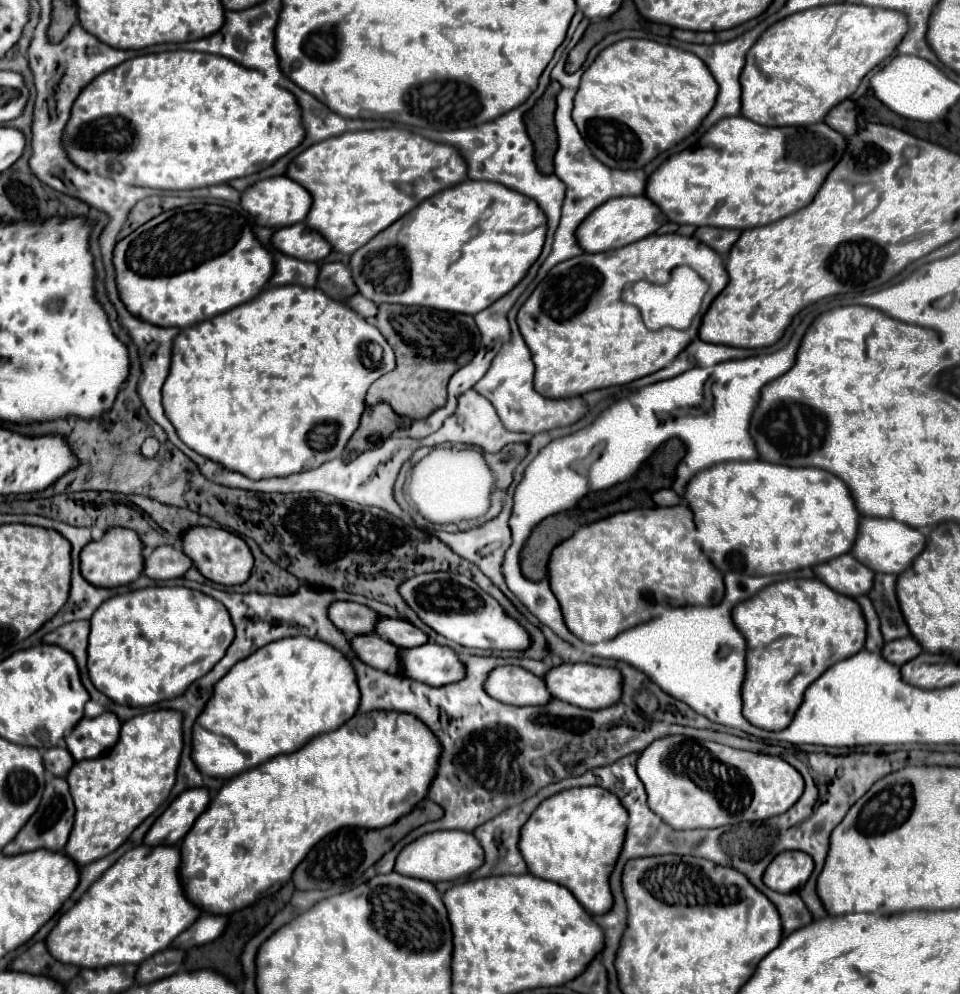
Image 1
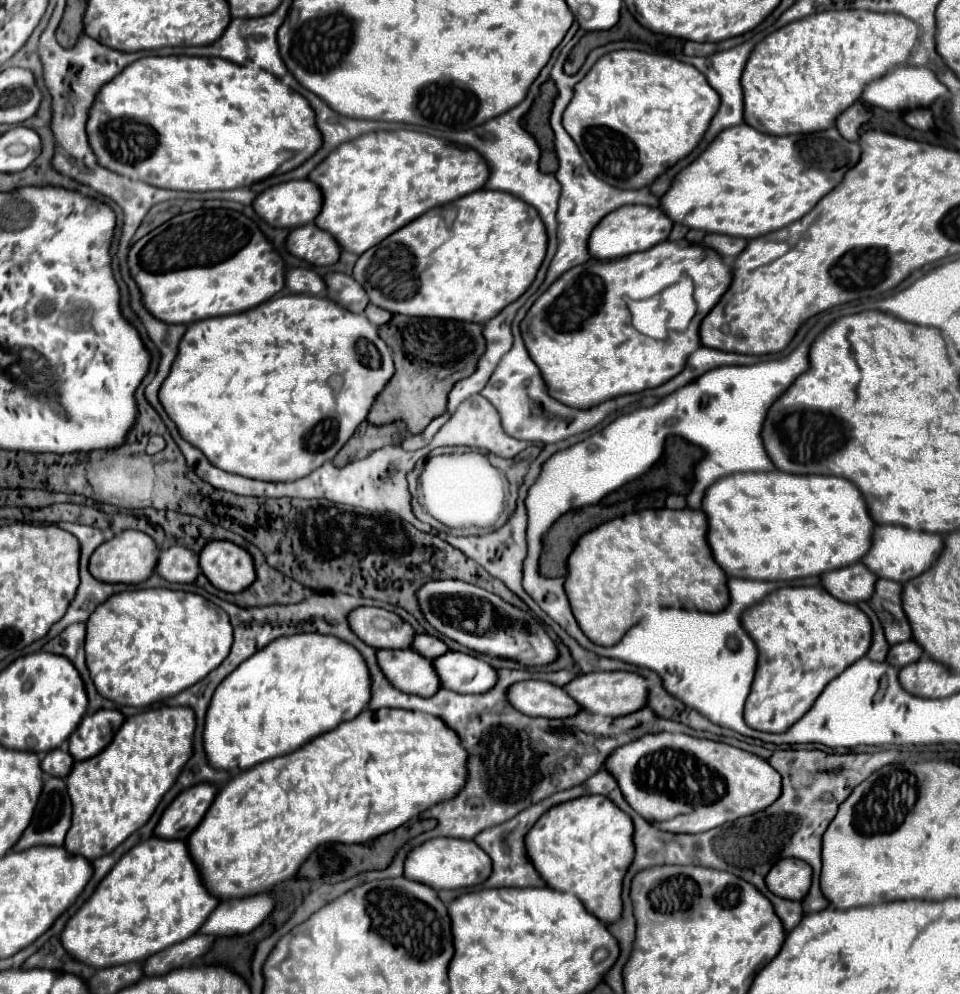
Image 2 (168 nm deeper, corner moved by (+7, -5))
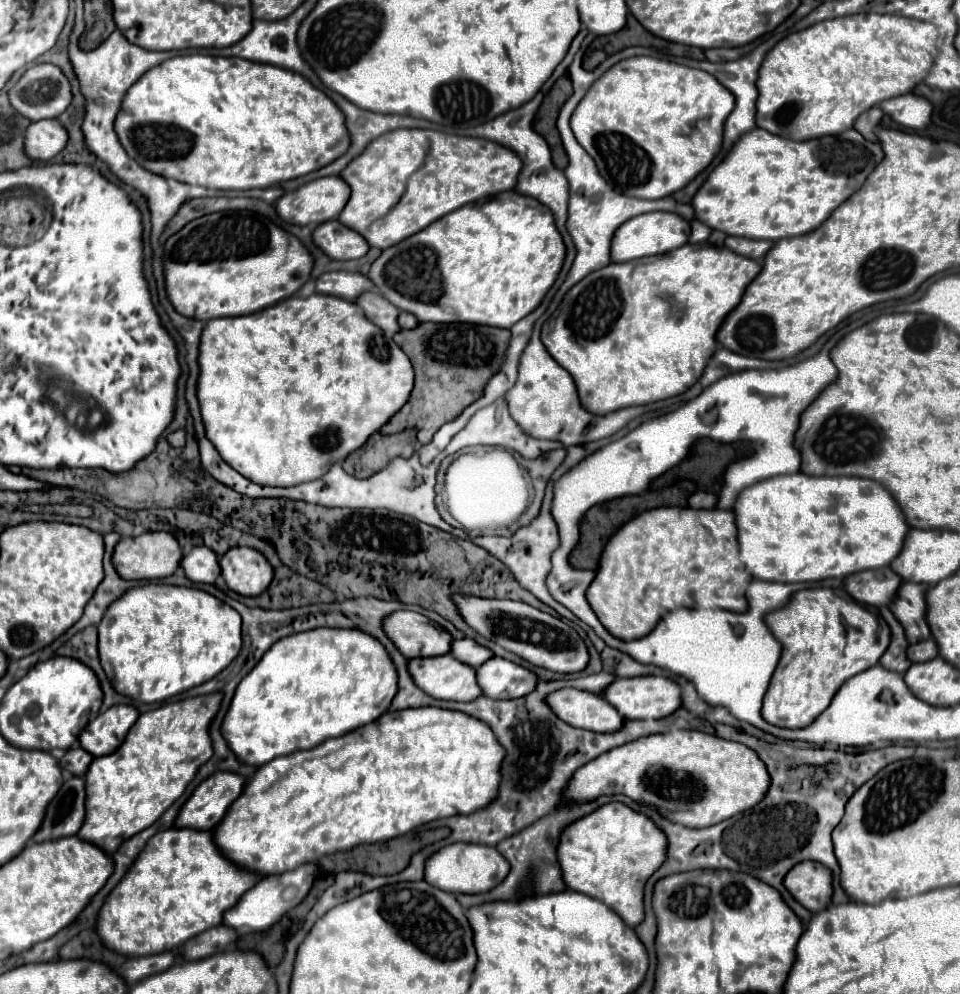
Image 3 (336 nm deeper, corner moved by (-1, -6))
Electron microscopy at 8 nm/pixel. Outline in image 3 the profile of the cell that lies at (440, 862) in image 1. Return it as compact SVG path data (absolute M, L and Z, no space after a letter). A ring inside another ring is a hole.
M449 844L431 854L425 862L425 880L445 892L451 894L479 894L489 892L493 886L497 886L505 876L509 874L509 862L493 848L493 846L481 846L481 844Z

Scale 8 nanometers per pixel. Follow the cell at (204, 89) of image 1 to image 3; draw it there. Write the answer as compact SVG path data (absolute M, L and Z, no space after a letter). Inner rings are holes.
M203 54L173 56L165 62L161 62L159 66L153 66L147 74L143 74L127 90L127 94L121 102L121 110L115 118L115 134L121 142L121 146L125 148L125 152L129 154L129 158L133 158L141 168L145 168L157 176L163 176L167 180L197 184L197 186L215 188L215 190L251 190L251 188L277 186L279 182L305 176L305 174L333 162L333 158L339 158L349 148L349 138L347 138L347 146L345 146L347 130L345 130L345 122L341 118L341 110L337 110L337 106L331 102L331 98L325 96L321 90L313 88L303 76L297 76L295 72L283 70L279 66L259 64L259 62L251 62L251 60L243 60L243 58L223 58L223 56L203 56Z

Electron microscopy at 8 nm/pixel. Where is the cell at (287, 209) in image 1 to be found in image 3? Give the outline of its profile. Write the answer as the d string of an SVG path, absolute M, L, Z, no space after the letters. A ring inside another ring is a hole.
M339 176L317 178L295 192L283 194L275 210L287 224L307 226L335 220L349 200L349 186Z

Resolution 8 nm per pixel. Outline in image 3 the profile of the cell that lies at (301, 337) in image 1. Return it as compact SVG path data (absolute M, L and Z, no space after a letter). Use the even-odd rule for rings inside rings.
M311 294L307 298L291 296L287 300L281 300L261 312L255 312L251 316L235 316L235 318L215 318L209 320L201 332L199 342L199 378L197 378L197 400L199 410L205 426L207 438L217 446L217 452L229 466L233 466L239 474L245 474L245 478L257 482L257 484L269 484L269 486L295 486L301 482L311 482L321 478L329 470L333 462L345 460L353 450L361 448L367 438L377 432L409 398L409 390L413 388L413 368L409 358L401 352L401 348L393 342L393 334L381 330L371 320L363 316L363 310L337 296L325 296L325 294Z

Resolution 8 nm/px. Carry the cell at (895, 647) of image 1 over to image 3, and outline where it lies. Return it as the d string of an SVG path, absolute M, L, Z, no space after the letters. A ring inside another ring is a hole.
M927 638L925 642L917 642L917 644L911 644L907 648L907 658L911 662L927 662L931 658L937 656L937 644L933 638Z

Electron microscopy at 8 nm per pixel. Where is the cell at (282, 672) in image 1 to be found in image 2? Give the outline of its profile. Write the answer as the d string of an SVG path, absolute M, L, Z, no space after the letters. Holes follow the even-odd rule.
M321 633L289 635L271 641L265 649L243 661L215 689L207 709L203 743L209 765L215 769L237 771L249 769L261 761L291 753L311 739L335 729L339 723L355 719L369 705L369 671L357 649L345 641Z

